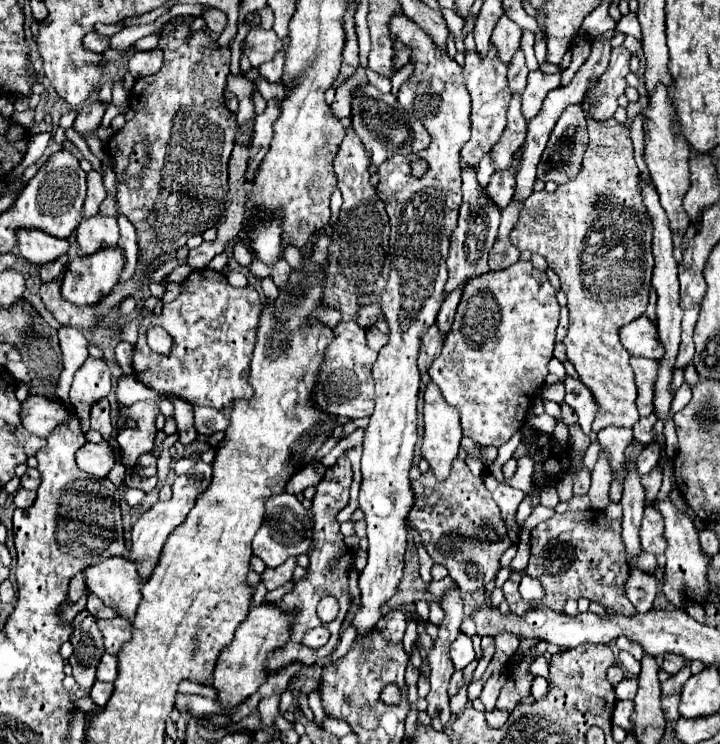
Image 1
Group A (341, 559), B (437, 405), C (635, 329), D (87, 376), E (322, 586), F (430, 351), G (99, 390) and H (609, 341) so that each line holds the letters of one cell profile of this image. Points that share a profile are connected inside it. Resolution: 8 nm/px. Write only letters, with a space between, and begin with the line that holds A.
A E
B
C
D G
F
H

